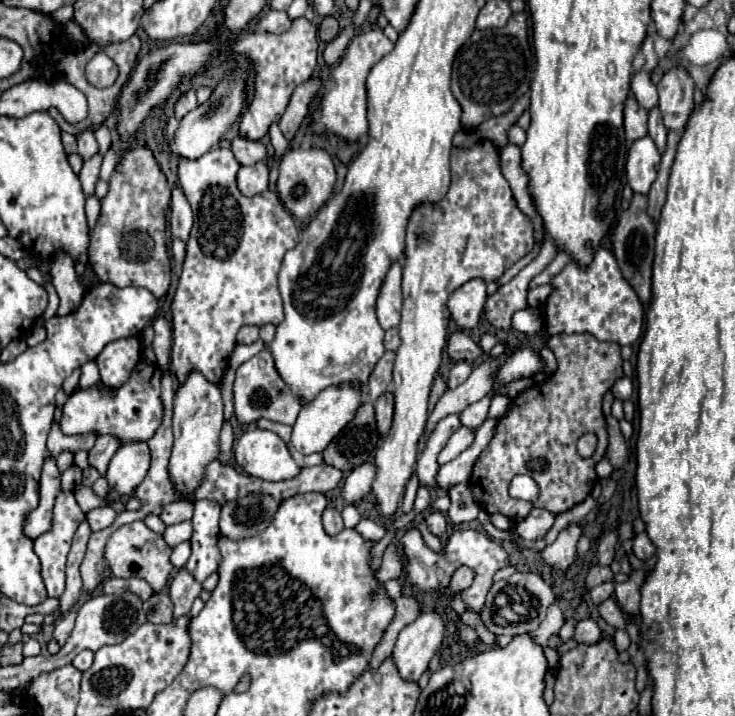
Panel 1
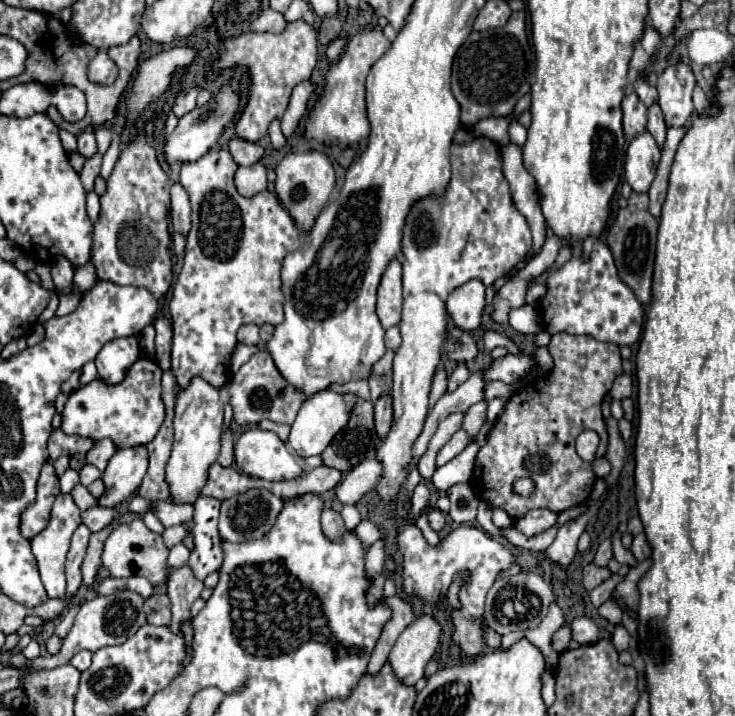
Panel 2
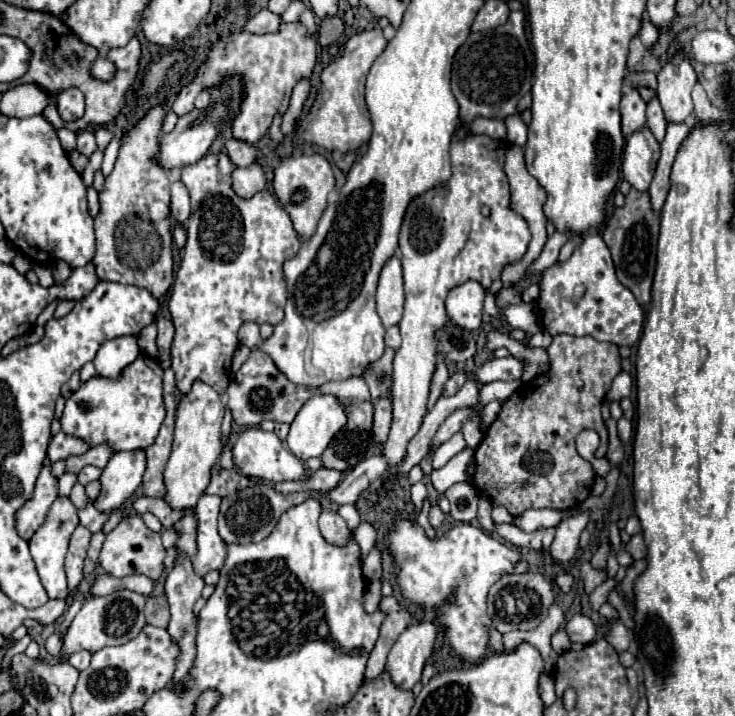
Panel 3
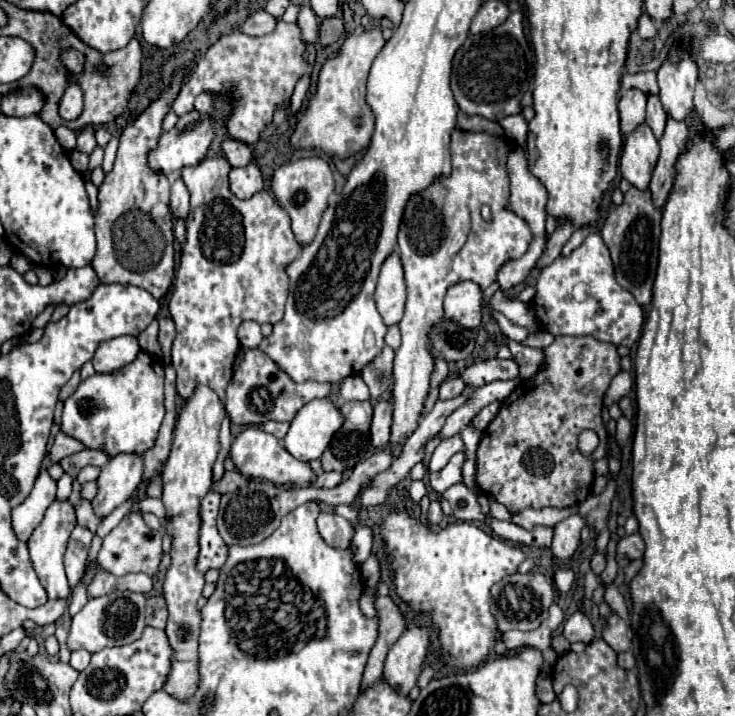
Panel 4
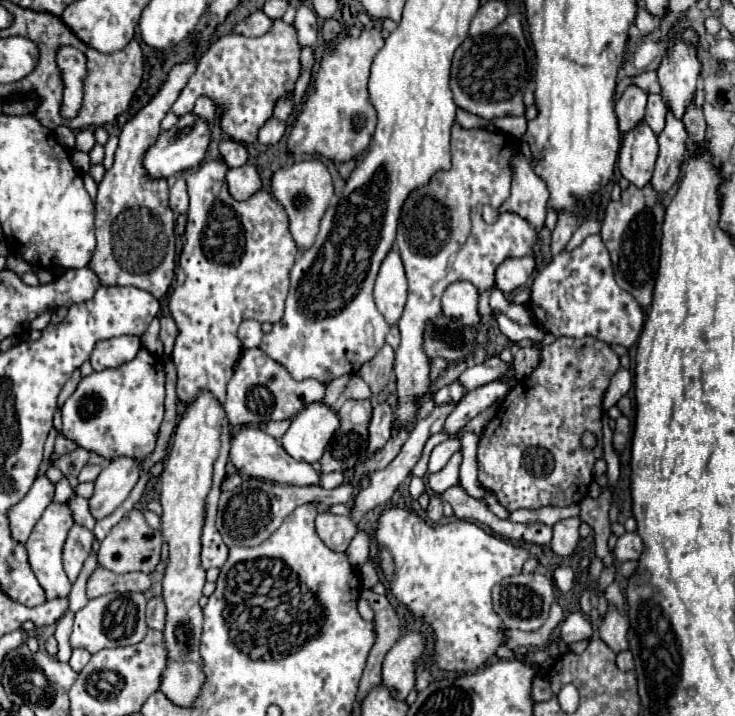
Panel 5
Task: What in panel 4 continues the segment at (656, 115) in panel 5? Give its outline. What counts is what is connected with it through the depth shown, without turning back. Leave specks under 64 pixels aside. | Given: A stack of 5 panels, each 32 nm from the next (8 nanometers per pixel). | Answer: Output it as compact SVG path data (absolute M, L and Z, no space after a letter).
M648 96L648 108L646 108L646 124L652 128L654 136L660 140L666 126L666 112L660 104L658 96Z

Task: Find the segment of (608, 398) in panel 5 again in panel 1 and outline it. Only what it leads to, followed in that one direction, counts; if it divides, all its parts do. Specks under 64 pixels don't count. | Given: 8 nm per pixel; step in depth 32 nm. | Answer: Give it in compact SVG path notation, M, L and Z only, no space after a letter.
M620 378L620 380L614 384L612 392L614 392L614 396L620 398L620 400L630 400L630 396L632 396L632 380L630 380L630 378Z

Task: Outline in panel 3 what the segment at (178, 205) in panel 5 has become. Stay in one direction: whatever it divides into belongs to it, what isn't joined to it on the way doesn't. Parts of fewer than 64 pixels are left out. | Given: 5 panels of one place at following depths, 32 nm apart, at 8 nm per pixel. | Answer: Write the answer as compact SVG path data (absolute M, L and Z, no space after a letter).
M182 182L172 184L170 212L172 212L172 218L176 220L174 224L178 224L186 230L188 228L188 218L190 218L190 198L188 198L188 190L184 188Z

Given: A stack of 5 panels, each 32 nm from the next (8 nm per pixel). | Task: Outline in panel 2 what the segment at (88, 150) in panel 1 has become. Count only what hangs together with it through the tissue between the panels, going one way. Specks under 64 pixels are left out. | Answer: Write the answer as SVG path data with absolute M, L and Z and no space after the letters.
M84 130L78 134L78 152L84 158L92 158L96 154L96 138L94 138L94 130Z

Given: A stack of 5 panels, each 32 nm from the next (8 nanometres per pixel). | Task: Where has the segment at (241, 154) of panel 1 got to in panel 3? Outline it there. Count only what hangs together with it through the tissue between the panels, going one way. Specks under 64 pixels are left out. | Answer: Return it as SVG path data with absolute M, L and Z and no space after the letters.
M230 138L226 142L226 152L236 166L250 166L260 156L260 150L256 146L252 146L244 140L236 140L236 138Z

